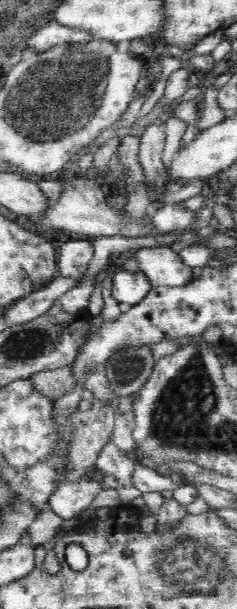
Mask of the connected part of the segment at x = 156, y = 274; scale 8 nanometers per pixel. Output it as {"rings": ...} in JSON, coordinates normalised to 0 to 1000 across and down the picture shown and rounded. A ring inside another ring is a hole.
{"rings":[[[646,404],[603,407],[570,419],[591,432],[591,445],[637,456],[646,470],[755,471],[802,466],[814,458],[814,440],[781,437],[764,422],[726,404]]]}

